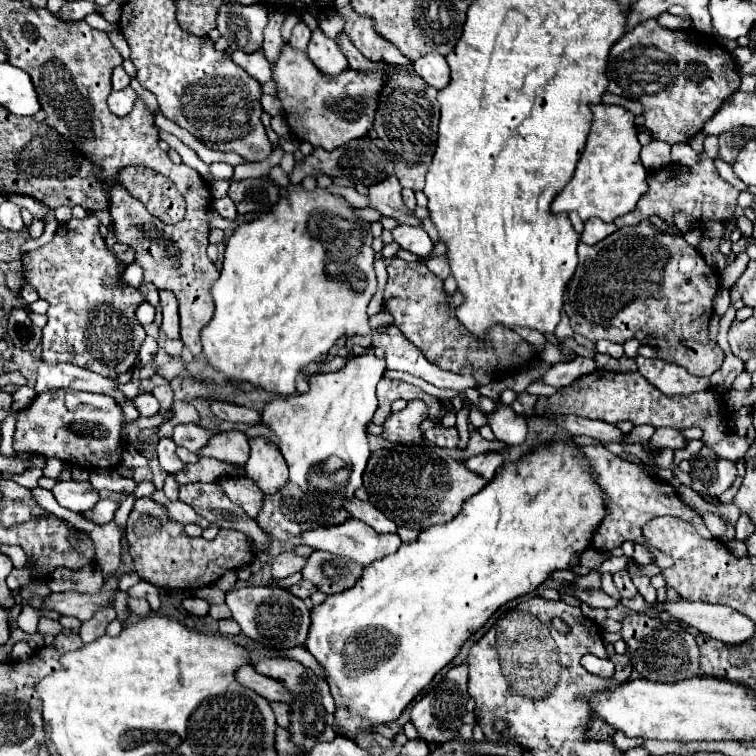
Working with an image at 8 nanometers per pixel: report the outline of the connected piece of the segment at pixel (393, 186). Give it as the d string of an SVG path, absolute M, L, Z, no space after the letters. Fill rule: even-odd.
M389 176L385 182L369 186L369 200L371 206L379 210L383 216L395 218L401 224L423 226L423 222L417 220L409 208L405 208L405 202L401 198L401 184L397 176Z

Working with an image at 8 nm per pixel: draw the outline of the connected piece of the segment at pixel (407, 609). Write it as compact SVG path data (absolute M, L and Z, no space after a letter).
M573 442L541 444L541 446L533 448L529 454L521 456L517 462L501 466L501 472L497 472L497 476L493 476L493 480L481 492L471 496L463 504L463 510L451 522L425 528L413 544L401 544L401 548L395 554L369 564L363 570L363 576L359 578L355 588L345 590L341 594L327 596L327 600L323 604L319 604L311 610L311 628L309 628L309 636L307 636L305 646L315 656L315 660L323 664L323 668L329 674L331 696L335 698L335 704L337 704L337 730L341 734L357 732L357 728L369 730L373 724L385 724L385 722L397 720L399 714L403 712L403 708L433 680L433 676L443 666L447 666L457 656L463 642L473 632L483 628L493 612L497 612L509 600L531 594L537 586L541 586L549 578L551 572L571 570L573 560L577 566L579 556L589 548L589 536L593 536L593 528L597 528L597 524L601 524L601 516L605 516L605 496L601 496L601 488L597 488L597 480L593 480L593 476L589 476L589 468L585 468L585 460L581 460L581 448L575 446Z

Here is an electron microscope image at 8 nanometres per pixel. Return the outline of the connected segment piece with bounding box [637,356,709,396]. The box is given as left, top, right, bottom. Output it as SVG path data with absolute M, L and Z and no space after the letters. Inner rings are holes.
M637 356L637 366L645 380L665 396L689 396L693 392L709 390L709 378L697 378L677 364Z

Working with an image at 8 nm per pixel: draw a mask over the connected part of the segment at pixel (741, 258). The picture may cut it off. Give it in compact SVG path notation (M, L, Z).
M741 250L735 260L731 264L727 264L727 268L721 272L721 288L729 288L731 284L737 282L737 278L745 272L747 268L747 262L749 262L749 256L745 250Z

